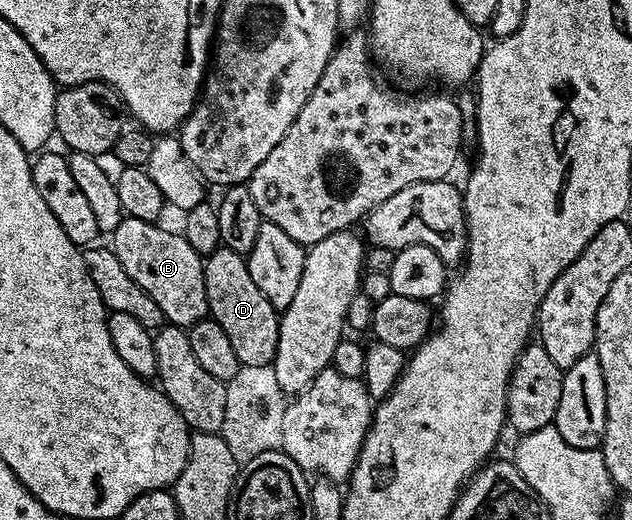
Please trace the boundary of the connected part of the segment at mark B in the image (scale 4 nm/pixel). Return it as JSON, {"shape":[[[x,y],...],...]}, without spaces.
{"shape":[[[125,216],[119,227],[115,227],[111,241],[113,254],[123,263],[123,271],[159,303],[159,311],[163,311],[168,324],[188,327],[206,320],[209,304],[203,257],[184,236],[161,231],[152,221]]]}

